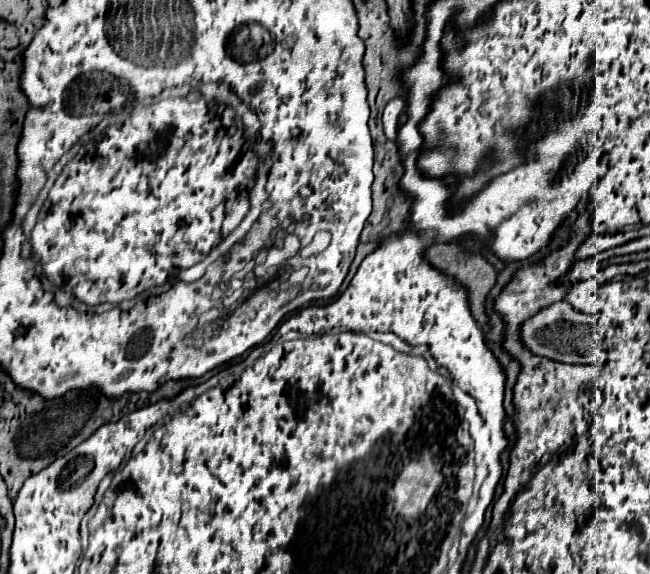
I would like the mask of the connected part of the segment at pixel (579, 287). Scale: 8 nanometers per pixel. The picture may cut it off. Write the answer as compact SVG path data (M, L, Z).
M596 278L582 280L570 286L566 292L564 302L572 304L578 312L584 314L596 314L598 312L598 298L600 298L600 284Z

